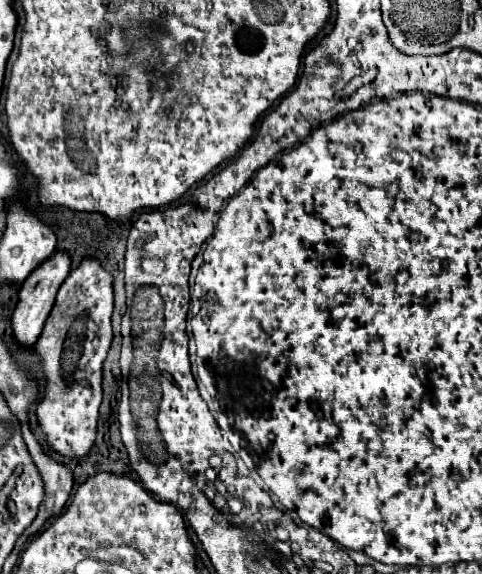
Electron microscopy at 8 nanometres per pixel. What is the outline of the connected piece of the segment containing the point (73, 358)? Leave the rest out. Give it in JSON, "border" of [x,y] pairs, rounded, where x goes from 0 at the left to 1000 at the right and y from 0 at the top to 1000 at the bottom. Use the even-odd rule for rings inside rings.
{"border":[[[176,446],[172,456],[147,470],[143,484],[127,495],[118,509],[114,533],[93,561],[93,571],[73,599],[77,617],[89,627],[98,679],[89,700],[77,707],[81,739],[98,760],[98,770],[135,794],[180,794],[197,770],[197,742],[210,704],[210,634],[222,620],[226,599],[234,592],[230,582],[230,547],[234,547],[234,481],[210,463],[201,449]]]}

